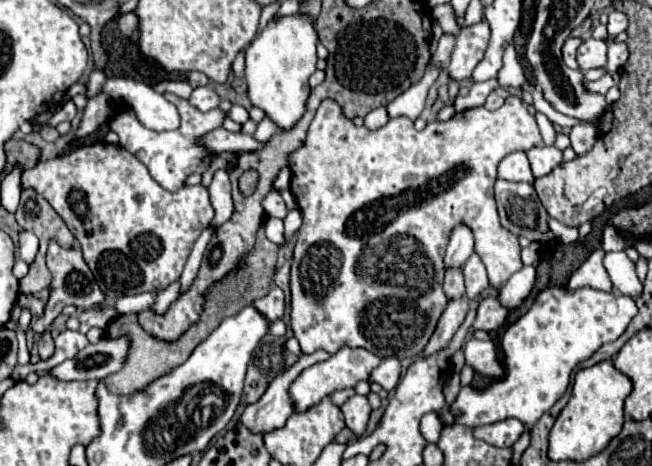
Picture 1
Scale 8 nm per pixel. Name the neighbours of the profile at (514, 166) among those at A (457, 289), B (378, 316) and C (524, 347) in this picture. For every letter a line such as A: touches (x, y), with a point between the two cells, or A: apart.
A: apart
B: touches (504, 157)
C: apart

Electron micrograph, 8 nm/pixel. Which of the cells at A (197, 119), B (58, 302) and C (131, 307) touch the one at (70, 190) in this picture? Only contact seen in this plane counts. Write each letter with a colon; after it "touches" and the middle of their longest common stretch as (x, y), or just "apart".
A: touches (148, 170)
B: touches (92, 273)
C: touches (132, 294)

